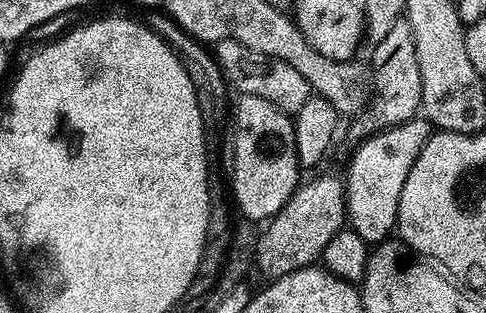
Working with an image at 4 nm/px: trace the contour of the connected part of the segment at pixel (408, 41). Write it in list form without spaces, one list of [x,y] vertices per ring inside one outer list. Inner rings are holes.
[[[404,18],[397,20],[383,37],[383,42],[372,45],[371,51],[371,103],[352,121],[354,130],[361,138],[372,136],[382,128],[412,120],[421,106],[419,58],[415,58],[415,38],[411,34],[409,21]]]

